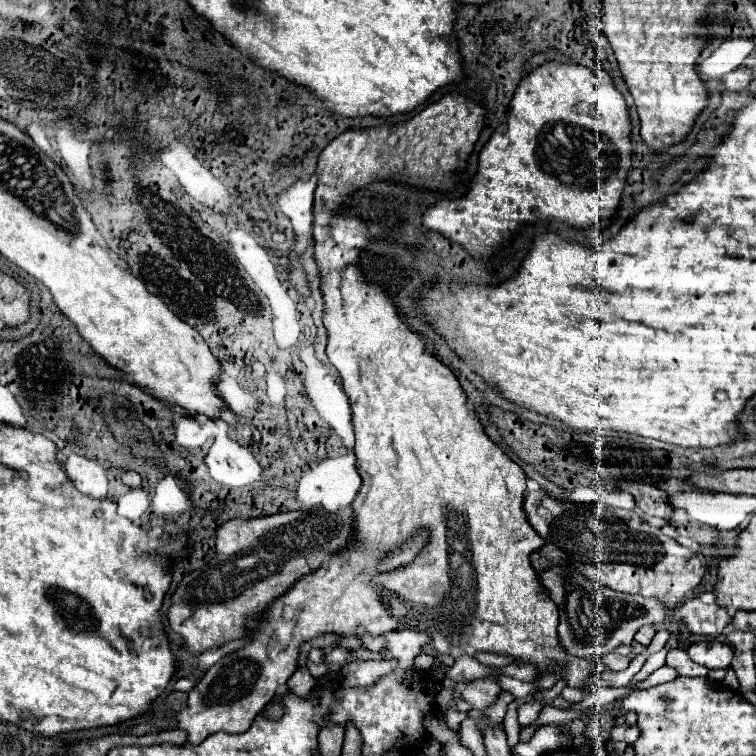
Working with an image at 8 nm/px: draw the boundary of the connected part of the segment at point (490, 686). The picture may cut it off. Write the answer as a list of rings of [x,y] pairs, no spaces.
[[[489,676],[489,678],[473,680],[465,686],[462,693],[463,699],[472,707],[485,710],[485,708],[489,708],[491,704],[497,702],[497,698],[499,698],[499,694],[501,694],[501,688],[499,688],[499,684],[493,682],[491,676]]]

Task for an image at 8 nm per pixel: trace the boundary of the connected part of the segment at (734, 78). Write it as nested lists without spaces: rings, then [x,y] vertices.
[[[749,68],[733,70],[723,76],[723,88],[727,92],[737,92],[737,90],[743,90],[743,86],[747,86],[751,80],[753,80],[753,72]]]

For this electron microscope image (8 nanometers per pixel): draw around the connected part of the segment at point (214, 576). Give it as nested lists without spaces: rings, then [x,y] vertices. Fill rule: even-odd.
[[[343,508],[339,512],[327,510],[311,510],[311,512],[285,512],[273,514],[267,518],[255,520],[229,520],[217,530],[217,556],[211,560],[211,566],[195,570],[187,574],[177,590],[173,592],[173,602],[167,610],[169,628],[181,634],[185,648],[191,654],[203,654],[209,648],[223,646],[231,640],[243,638],[247,620],[261,614],[277,596],[281,596],[295,580],[313,572],[321,566],[325,556],[337,552],[343,542],[351,538],[351,508]]]

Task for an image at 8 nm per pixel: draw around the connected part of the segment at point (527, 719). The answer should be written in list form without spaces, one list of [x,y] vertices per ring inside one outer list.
[[[535,700],[521,704],[521,706],[517,708],[519,724],[521,724],[521,726],[527,726],[527,724],[535,722],[537,716],[539,716],[539,712],[541,712],[541,708],[543,708],[543,704],[539,704],[539,702],[535,702]]]

